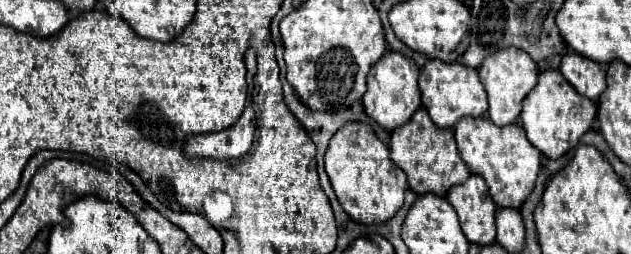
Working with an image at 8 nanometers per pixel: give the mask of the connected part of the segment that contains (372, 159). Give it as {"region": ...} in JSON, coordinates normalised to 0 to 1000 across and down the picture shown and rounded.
{"region":[[[553,480],[528,528],[515,598],[515,677],[537,803],[569,882],[607,882],[639,811],[645,701],[620,638],[616,583],[594,535],[585,488]]]}

